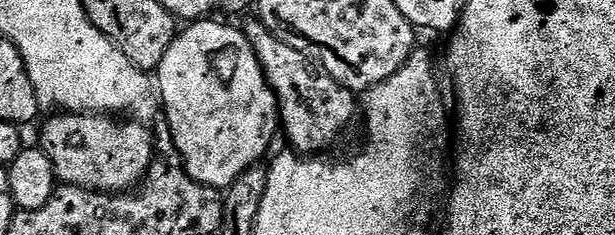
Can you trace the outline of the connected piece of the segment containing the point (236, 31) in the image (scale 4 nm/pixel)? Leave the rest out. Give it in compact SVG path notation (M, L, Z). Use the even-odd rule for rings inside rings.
M202 18L188 26L182 27L177 36L171 42L167 54L163 54L163 62L155 69L155 84L161 87L161 104L165 107L164 123L169 126L169 136L173 144L177 147L177 152L181 155L180 163L183 165L185 173L195 182L207 185L208 188L227 190L235 183L239 177L249 168L254 167L265 156L265 151L269 148L269 143L273 140L273 131L279 128L279 113L277 111L277 96L269 88L269 83L265 77L264 70L261 69L259 58L251 46L251 42L245 37L244 31L240 27L232 28L229 24L216 24L213 18Z

